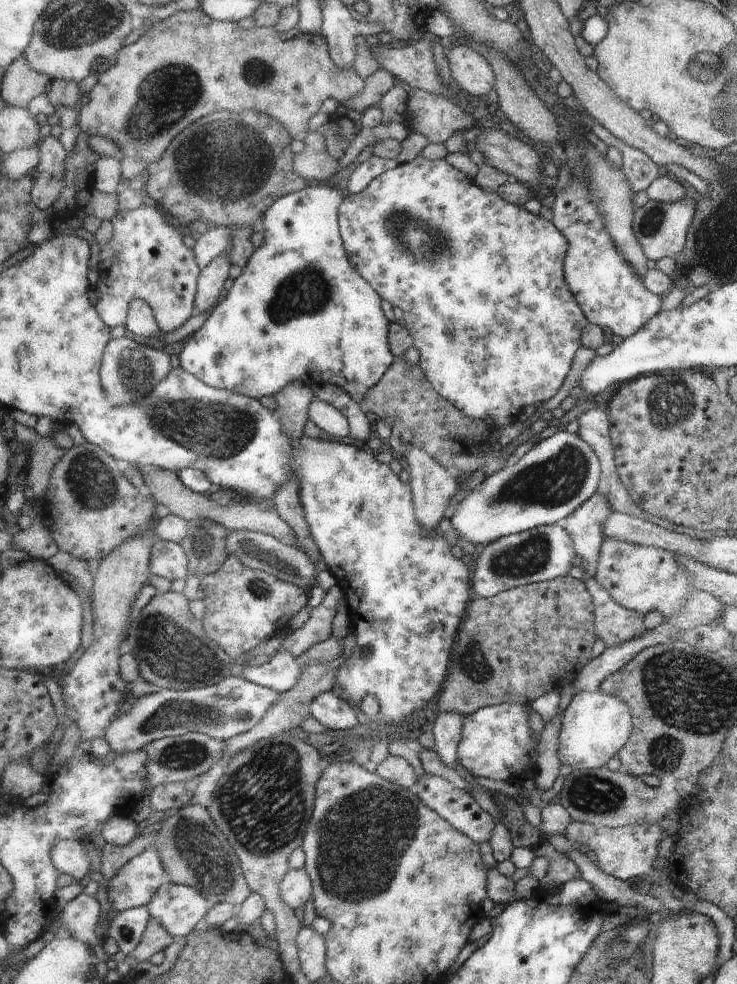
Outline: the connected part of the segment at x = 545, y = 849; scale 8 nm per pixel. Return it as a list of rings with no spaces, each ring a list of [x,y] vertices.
[[[547,840],[534,849],[534,854],[548,860],[548,873],[539,879],[539,887],[546,890],[558,890],[569,880],[581,878],[581,874],[572,859],[559,852]]]

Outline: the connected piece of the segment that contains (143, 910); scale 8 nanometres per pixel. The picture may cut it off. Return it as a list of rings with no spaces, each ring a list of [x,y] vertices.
[[[149,905],[127,910],[110,923],[107,935],[117,942],[121,951],[134,953],[140,946],[152,917]]]

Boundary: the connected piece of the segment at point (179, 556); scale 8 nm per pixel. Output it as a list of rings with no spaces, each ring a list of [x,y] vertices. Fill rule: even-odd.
[[[157,539],[153,548],[153,574],[170,581],[186,579],[190,573],[189,558],[182,544]]]

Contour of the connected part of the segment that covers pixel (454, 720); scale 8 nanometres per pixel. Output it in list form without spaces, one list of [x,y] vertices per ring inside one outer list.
[[[442,712],[432,725],[434,749],[440,760],[453,769],[459,763],[456,752],[458,752],[458,744],[462,739],[461,732],[464,719],[465,715],[458,714],[458,712]]]

